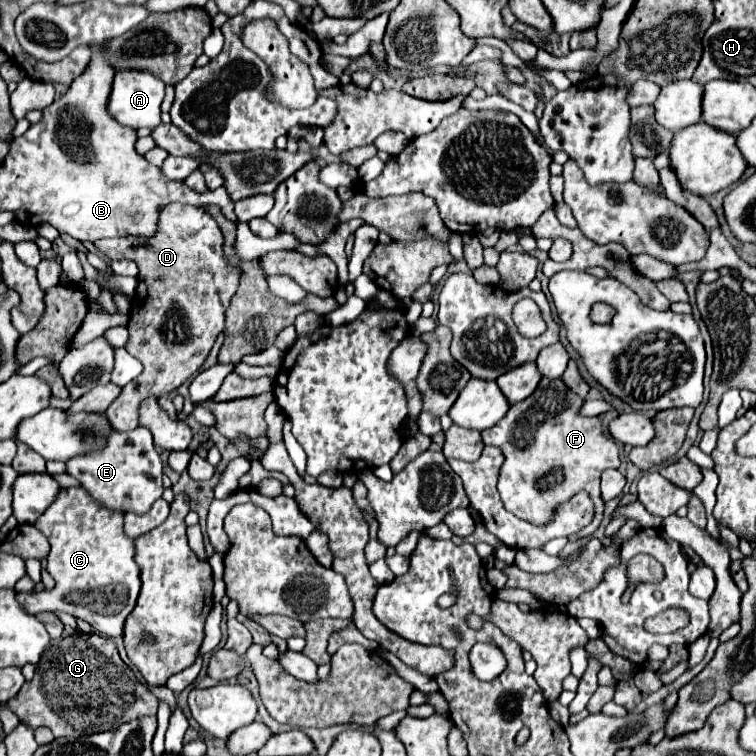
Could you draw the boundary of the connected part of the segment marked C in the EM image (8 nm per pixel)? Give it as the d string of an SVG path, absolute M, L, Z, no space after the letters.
M80 487L60 489L60 493L56 495L56 501L52 501L52 505L34 523L34 527L40 533L44 533L50 543L46 569L56 581L56 587L52 591L40 591L40 593L18 593L16 601L24 605L24 611L32 615L42 611L64 611L74 615L76 619L88 621L98 633L106 637L122 637L124 621L134 609L136 597L140 591L140 569L134 563L134 541L124 533L122 517L124 517L122 513L100 507Z

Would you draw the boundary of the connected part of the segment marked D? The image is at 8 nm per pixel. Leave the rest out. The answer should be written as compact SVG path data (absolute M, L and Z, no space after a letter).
M172 203L160 209L158 217L158 231L152 237L118 237L118 239L100 239L96 241L96 249L106 255L108 259L130 259L138 265L138 287L132 299L130 321L128 321L128 343L126 351L134 355L142 365L144 371L140 377L130 381L122 387L120 397L112 401L112 405L104 411L110 425L120 431L130 431L138 427L138 405L148 395L164 395L174 393L178 385L182 385L190 375L198 371L204 363L210 347L214 345L218 333L224 329L224 311L236 293L240 269L230 267L222 257L222 243L224 237L216 225L216 221L196 205L182 205Z

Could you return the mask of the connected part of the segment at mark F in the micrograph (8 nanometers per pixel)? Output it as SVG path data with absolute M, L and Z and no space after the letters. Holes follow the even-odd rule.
M542 379L538 389L524 401L512 405L508 413L490 429L482 431L484 445L494 445L504 453L504 465L500 469L498 491L504 501L504 507L520 519L526 519L534 525L550 523L556 507L570 501L576 493L586 491L594 503L594 521L586 525L580 533L568 537L576 541L578 537L592 535L602 521L602 497L600 497L600 473L608 467L620 465L620 451L614 439L606 435L606 429L596 417L580 417L578 409L582 399L574 395L562 379L550 381ZM562 467L564 483L556 485L550 491L538 491L536 481L548 471Z

